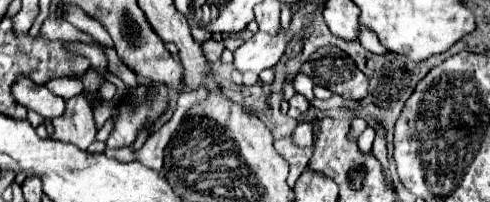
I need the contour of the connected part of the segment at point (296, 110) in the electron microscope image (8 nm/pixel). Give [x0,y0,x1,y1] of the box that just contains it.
[288,95,310,119]

